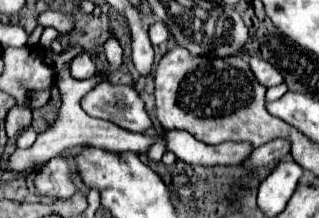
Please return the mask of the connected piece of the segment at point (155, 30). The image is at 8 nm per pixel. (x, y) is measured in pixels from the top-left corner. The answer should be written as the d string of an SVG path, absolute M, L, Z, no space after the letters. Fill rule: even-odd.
M153 23L151 27L149 27L149 35L151 35L151 43L153 43L153 47L159 47L161 43L165 43L167 39L169 39L169 29L165 27L165 23Z

